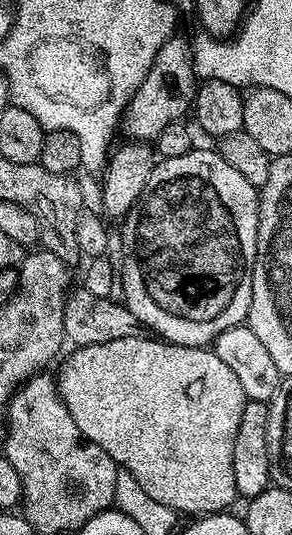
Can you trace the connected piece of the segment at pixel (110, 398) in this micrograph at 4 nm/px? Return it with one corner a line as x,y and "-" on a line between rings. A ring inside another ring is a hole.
120,337
120,341
104,341
104,345
74,347
71,355
65,356
62,372
57,372
58,392
76,421
76,429
88,441
100,445
108,457
112,457
119,468
132,477
160,505
168,505
175,511
182,511
186,517
201,517
225,512
239,498
236,477
232,477
232,445
236,441
236,429
240,429
240,417
244,417
244,405
248,402
236,373
206,347
181,347
157,337
-
172,427
200,427
200,467
198,471
180,469
176,461
166,459
172,451
166,451
168,441
158,439
158,429

